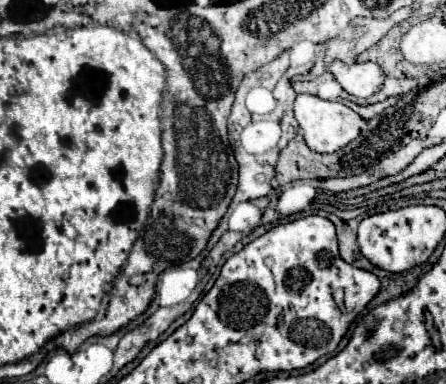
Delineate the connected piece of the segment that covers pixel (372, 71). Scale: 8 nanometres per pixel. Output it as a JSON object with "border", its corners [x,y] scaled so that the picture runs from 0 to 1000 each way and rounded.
{"border":[[[762,156],[744,161],[740,193],[753,203],[753,214],[789,250],[798,255],[825,255],[861,214],[861,188],[839,161],[798,161],[798,167],[771,167]]]}

